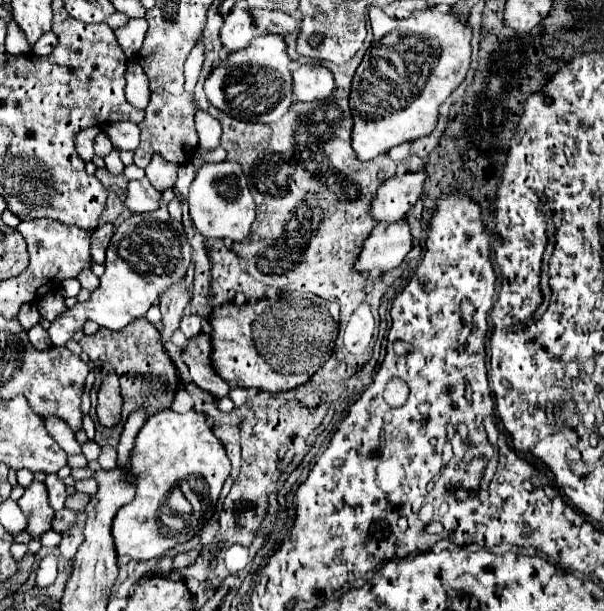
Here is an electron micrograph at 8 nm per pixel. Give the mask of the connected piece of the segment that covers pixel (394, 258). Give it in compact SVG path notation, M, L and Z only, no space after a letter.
M405 219L397 223L377 223L363 241L363 249L355 261L357 273L387 273L403 263L411 251L411 233Z

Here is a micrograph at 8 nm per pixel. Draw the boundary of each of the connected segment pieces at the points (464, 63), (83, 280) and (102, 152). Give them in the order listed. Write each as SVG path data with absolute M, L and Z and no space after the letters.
M369 7L369 21L373 27L373 41L353 75L349 93L349 107L353 113L351 147L359 161L371 161L395 145L429 135L437 125L439 105L465 79L471 63L471 29L453 13L435 13L427 9L415 11L409 19L391 19L383 9Z
M83 269L83 271L79 271L77 279L79 279L79 283L81 283L85 289L89 289L89 291L93 291L93 289L97 287L97 283L99 283L99 279L91 273L91 269Z
M99 131L99 135L95 137L95 155L97 155L97 157L105 157L105 155L111 153L111 149L113 149L113 145L111 145L107 133Z

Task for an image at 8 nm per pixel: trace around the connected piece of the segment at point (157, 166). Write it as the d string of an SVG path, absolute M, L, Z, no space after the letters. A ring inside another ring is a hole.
M153 155L151 165L147 165L145 173L147 173L147 179L151 181L151 185L157 191L165 191L167 187L173 187L175 185L177 169L179 169L177 165L165 161L161 155Z

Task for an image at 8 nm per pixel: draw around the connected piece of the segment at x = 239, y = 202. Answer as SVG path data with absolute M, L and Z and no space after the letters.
M235 161L205 163L189 189L189 213L195 229L213 239L231 239L243 241L249 235L249 229L255 221L255 203L247 185L243 169Z

